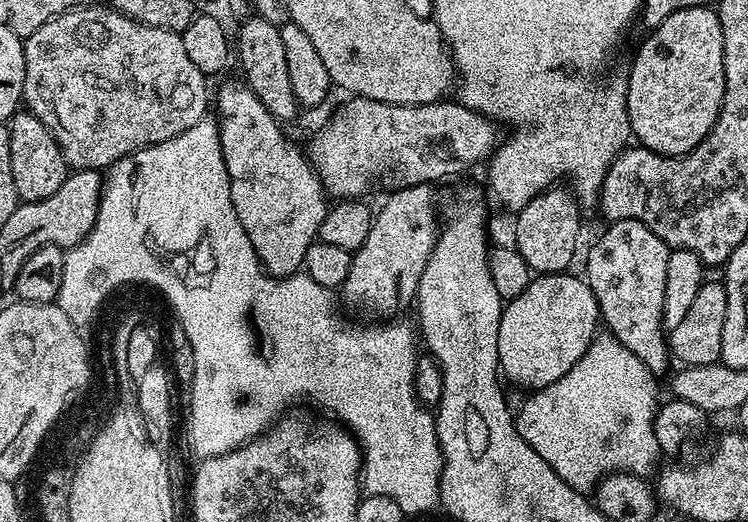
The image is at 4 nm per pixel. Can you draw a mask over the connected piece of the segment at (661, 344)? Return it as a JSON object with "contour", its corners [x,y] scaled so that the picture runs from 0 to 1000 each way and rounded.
{"contour":[[[821,421],[811,435],[793,464],[781,498],[779,534],[797,567],[797,588],[806,619],[809,613],[816,626],[824,628],[822,649],[844,670],[873,716],[882,716],[896,692],[890,630],[885,619],[890,571],[890,502],[896,477],[890,464],[885,464],[885,456],[880,456],[880,448],[874,448],[874,441],[852,421]]]}

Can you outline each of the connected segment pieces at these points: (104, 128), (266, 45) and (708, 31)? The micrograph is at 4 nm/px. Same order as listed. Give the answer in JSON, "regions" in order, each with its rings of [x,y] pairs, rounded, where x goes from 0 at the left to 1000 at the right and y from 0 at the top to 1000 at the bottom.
{"regions":[[[[108,11],[95,15],[94,21],[74,31],[67,42],[51,50],[45,65],[40,65],[32,77],[32,109],[35,111],[35,149],[32,151],[31,197],[36,213],[45,216],[70,251],[70,261],[80,276],[80,285],[86,289],[86,307],[102,326],[135,326],[162,307],[163,301],[182,291],[187,284],[198,284],[211,272],[222,272],[259,241],[259,234],[274,228],[277,207],[281,207],[281,176],[278,184],[279,155],[254,119],[254,109],[249,103],[249,88],[243,88],[243,67],[227,57],[217,57],[206,50],[195,50],[168,34],[162,23],[156,23],[154,13],[144,15],[116,15]]],[[[332,34],[321,54],[321,71],[314,71],[313,100],[321,105],[321,130],[326,136],[325,159],[356,203],[370,232],[390,230],[398,213],[396,182],[388,157],[388,126],[382,126],[382,88],[377,80],[373,52],[346,34]]],[[[956,13],[909,15],[897,23],[856,84],[845,132],[837,138],[840,232],[849,274],[886,299],[918,299],[947,262],[963,216],[968,186],[965,50]]]]}

